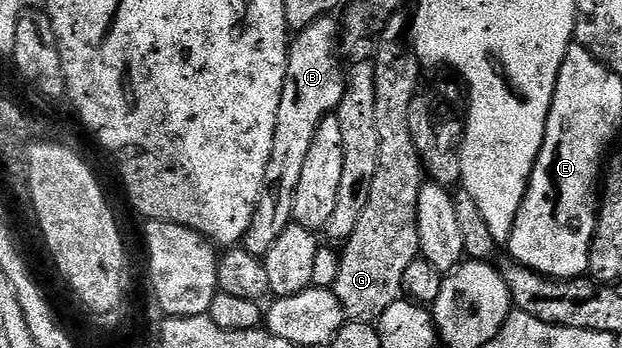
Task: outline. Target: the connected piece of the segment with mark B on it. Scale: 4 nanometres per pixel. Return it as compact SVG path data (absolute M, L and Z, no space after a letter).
M326 16L315 20L315 24L311 24L306 30L300 31L289 43L289 63L287 64L287 76L285 77L285 83L283 84L283 96L279 100L279 116L275 120L275 140L271 144L271 160L267 164L267 172L265 173L265 179L263 180L263 188L261 189L261 195L257 201L257 207L255 208L255 216L251 220L249 225L249 231L245 233L243 239L243 249L247 252L254 254L256 258L264 259L267 252L271 252L271 244L275 244L275 240L279 240L279 235L283 233L283 228L287 228L293 222L293 201L295 200L295 188L299 188L299 172L303 172L303 164L307 160L307 151L311 148L311 140L315 140L315 132L319 128L319 124L323 124L323 120L330 117L336 111L339 100L343 100L343 92L345 91L345 79L346 75L343 73L343 66L341 70L341 62L337 59L337 50L339 51L339 22L336 17Z

